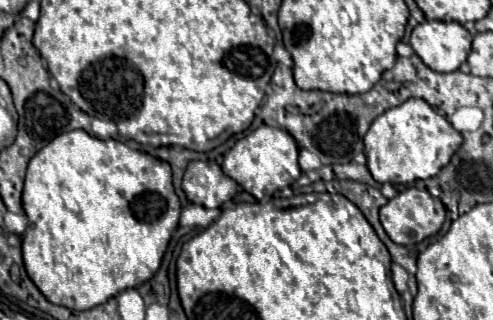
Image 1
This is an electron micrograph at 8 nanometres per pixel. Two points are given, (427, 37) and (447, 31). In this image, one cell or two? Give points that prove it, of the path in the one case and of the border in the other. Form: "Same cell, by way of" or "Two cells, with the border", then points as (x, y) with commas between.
Same cell, by way of (443, 38)

